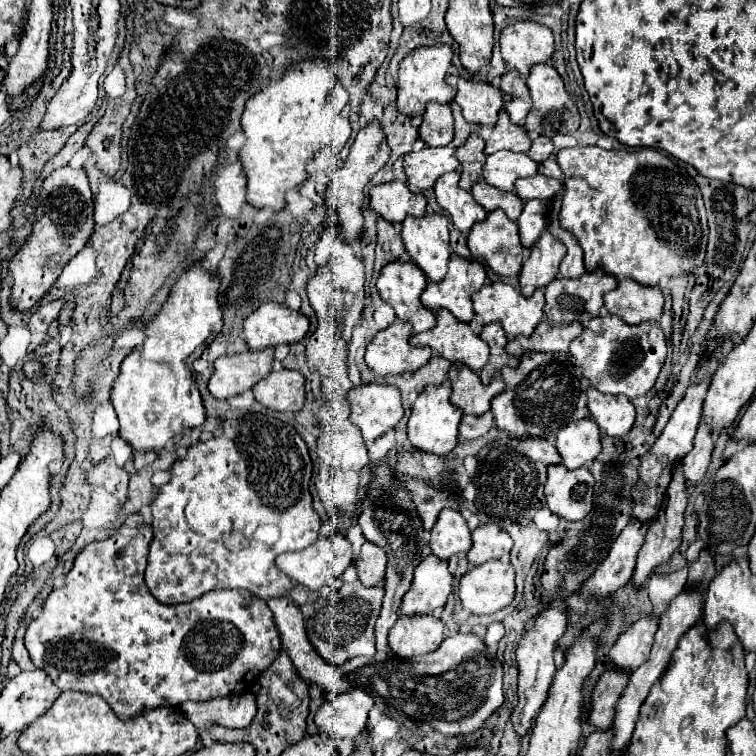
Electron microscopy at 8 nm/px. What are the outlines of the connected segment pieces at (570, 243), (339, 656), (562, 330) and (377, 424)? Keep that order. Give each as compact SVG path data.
M556 195L556 197L552 199L550 213L548 213L548 219L550 219L550 221L548 221L548 231L550 231L554 237L558 237L558 239L566 245L566 249L568 249L568 251L566 251L566 257L564 257L562 263L560 263L560 275L574 279L576 275L584 273L584 259L582 259L582 249L580 249L576 237L574 237L572 233L564 231L564 229L560 227L560 223L558 223L560 201L562 201L560 195Z
M360 581L352 585L342 585L336 589L322 607L306 623L308 639L314 649L332 665L342 665L350 657L372 657L374 655L374 623L380 613L380 603L384 597L382 587L364 587Z
M542 321L530 337L514 337L508 343L506 351L514 357L520 357L528 351L560 353L560 351L568 351L570 341L576 339L580 333L582 333L580 323L570 323L568 327L552 327Z
M368 383L350 389L348 401L352 407L352 423L358 425L366 441L374 441L392 429L404 415L400 391L394 385Z

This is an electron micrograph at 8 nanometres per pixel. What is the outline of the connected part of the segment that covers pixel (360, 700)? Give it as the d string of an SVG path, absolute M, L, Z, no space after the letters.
M350 689L336 695L334 699L324 700L314 717L314 723L319 732L332 737L348 737L354 742L354 737L360 735L360 731L366 727L372 705L374 701L366 691Z

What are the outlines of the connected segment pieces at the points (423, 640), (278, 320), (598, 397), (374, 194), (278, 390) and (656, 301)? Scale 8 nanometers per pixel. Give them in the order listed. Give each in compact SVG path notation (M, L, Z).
M410 615L398 617L398 623L390 629L390 649L400 657L418 657L444 641L442 621L434 615Z
M264 303L248 319L244 319L244 341L252 351L294 343L308 333L308 319L300 311L292 311L278 303Z
M588 387L586 395L588 395L588 409L592 413L592 419L606 435L622 437L632 429L636 409L628 401L628 397L600 393L594 387Z
M390 181L370 189L370 209L390 223L402 223L408 215L422 217L426 213L426 197L412 193L406 183Z
M294 369L272 371L262 381L258 381L252 391L258 403L274 411L300 411L306 401L304 375Z
M622 279L618 287L604 295L604 305L626 323L636 325L642 321L656 321L662 315L664 297L658 285L642 285L632 279Z

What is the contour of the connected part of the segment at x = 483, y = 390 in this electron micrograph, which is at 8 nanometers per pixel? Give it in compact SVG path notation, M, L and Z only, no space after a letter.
M454 363L448 371L452 383L450 401L468 415L484 415L490 409L490 401L506 389L502 377L494 377L490 385L482 385L480 377L462 363Z

